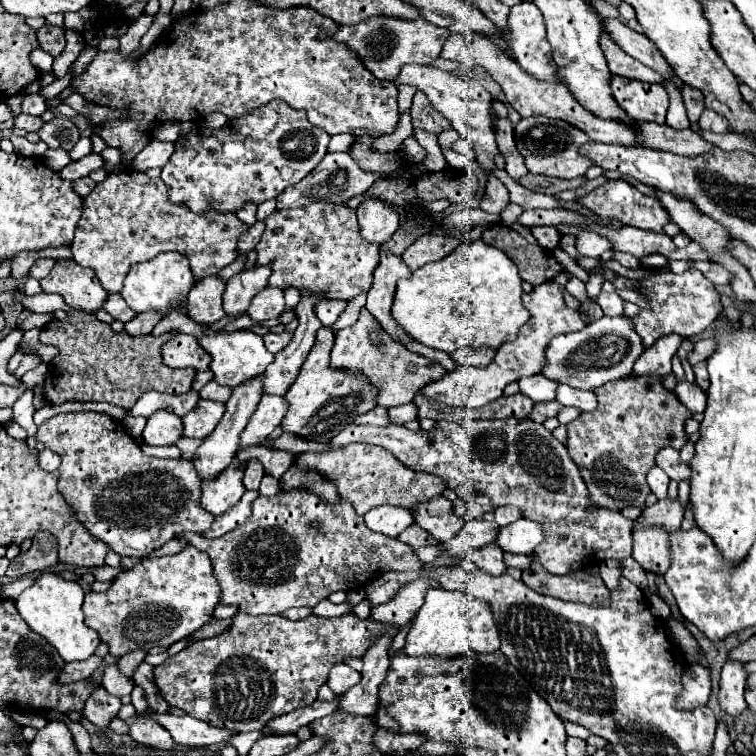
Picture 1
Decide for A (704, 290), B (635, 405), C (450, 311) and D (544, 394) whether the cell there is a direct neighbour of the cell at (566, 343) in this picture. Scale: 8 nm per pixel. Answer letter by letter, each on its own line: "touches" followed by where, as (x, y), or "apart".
A: touches (637, 333)
B: touches (609, 381)
C: apart
D: touches (549, 378)

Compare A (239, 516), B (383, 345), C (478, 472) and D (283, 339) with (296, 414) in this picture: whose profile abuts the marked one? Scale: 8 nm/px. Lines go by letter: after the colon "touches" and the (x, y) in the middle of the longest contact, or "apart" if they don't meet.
A: apart
B: touches (351, 371)
C: touches (317, 440)
D: apart

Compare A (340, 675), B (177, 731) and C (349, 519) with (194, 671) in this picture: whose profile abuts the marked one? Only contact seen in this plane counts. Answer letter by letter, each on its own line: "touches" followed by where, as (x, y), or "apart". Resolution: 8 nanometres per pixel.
A: touches (332, 669)
B: touches (210, 723)
C: touches (258, 614)

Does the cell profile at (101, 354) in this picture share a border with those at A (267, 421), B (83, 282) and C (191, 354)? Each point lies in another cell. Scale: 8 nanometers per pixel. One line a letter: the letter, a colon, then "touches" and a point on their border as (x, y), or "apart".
A: apart
B: touches (85, 311)
C: touches (170, 366)

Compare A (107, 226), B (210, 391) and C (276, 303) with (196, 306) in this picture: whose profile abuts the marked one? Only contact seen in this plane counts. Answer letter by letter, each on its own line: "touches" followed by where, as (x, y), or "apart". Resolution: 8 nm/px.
A: touches (206, 277)
B: apart
C: apart

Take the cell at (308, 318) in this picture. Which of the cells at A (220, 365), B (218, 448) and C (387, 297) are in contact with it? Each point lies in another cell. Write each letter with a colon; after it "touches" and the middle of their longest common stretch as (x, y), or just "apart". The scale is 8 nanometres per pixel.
A: touches (269, 364)
B: touches (261, 384)
C: apart

